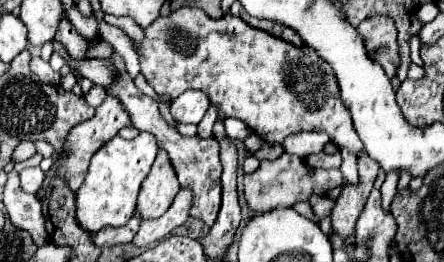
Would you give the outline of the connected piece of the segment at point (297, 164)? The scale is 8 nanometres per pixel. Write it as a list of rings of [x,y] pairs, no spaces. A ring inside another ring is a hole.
[[[282,154],[276,160],[260,160],[260,166],[252,174],[244,174],[244,196],[248,208],[256,214],[264,214],[276,208],[294,206],[296,202],[308,202],[312,194],[324,198],[328,192],[344,182],[338,170],[324,170],[324,168],[310,168],[306,160],[294,154]]]

